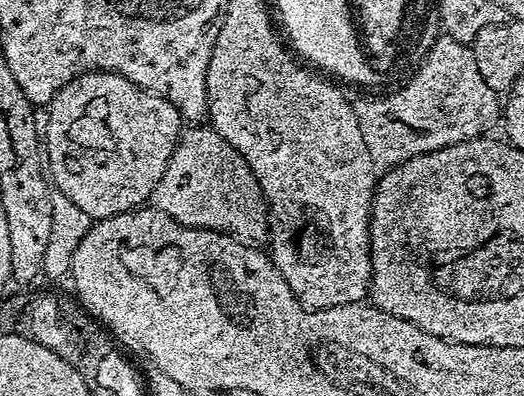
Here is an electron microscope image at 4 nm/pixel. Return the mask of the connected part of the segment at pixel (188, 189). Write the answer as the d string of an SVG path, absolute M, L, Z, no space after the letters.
M189 126L182 131L151 204L183 226L226 232L246 242L269 238L269 208L251 166L211 126Z

